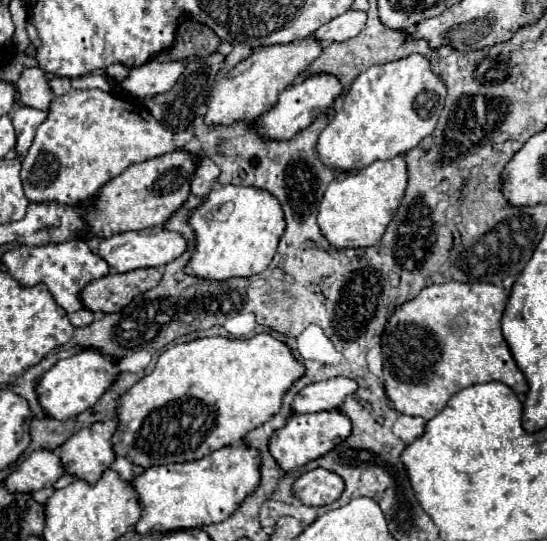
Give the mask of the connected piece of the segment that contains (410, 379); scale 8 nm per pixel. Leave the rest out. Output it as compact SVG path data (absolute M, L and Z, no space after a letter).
M448 281L442 285L424 287L416 299L400 305L390 317L388 327L382 335L384 383L388 397L394 401L394 409L404 415L432 419L444 409L446 401L458 391L476 383L490 383L490 381L502 381L516 393L528 391L528 381L524 381L524 373L516 365L510 347L500 331L500 319L506 301L508 301L508 291L504 287L492 283L472 285L472 283Z

